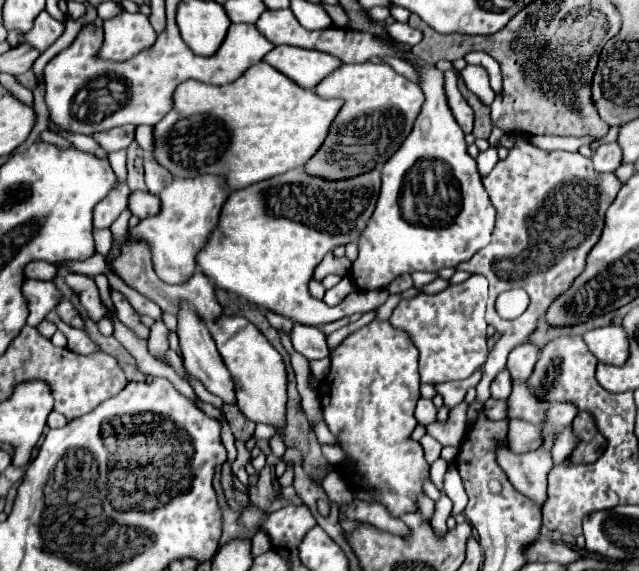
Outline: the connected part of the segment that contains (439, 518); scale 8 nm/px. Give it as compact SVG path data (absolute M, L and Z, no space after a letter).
M441 494L441 498L435 502L435 512L431 518L433 530L438 536L445 535L449 530L446 520L451 516L451 508L453 508L453 502L445 494Z

